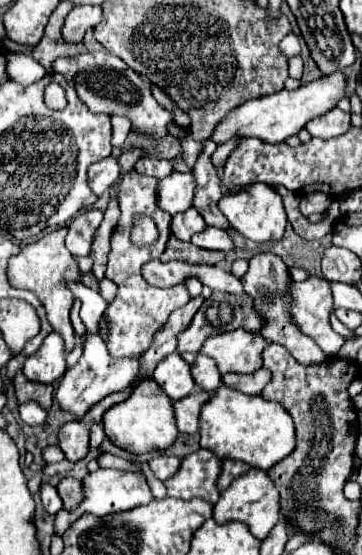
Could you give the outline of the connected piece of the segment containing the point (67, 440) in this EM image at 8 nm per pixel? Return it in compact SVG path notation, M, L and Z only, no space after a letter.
M126 390L126 392L112 394L112 396L104 398L104 400L100 400L100 404L96 404L96 408L92 408L92 412L88 412L88 416L84 416L84 420L64 424L64 426L58 430L58 446L62 448L66 460L78 462L78 460L82 460L82 458L86 456L86 452L88 452L90 424L92 424L94 420L100 420L102 414L104 414L110 406L114 406L114 404L118 404L118 402L122 402L122 400L126 400L126 398L130 396L130 392L132 392L132 390Z

